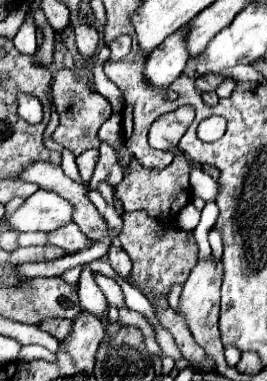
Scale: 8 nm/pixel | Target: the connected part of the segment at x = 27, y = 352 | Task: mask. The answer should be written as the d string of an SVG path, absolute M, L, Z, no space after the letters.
M25 345L22 346L18 360L20 361L32 361L34 359L44 359L49 362L54 361L54 354L47 351L46 348L38 345Z

